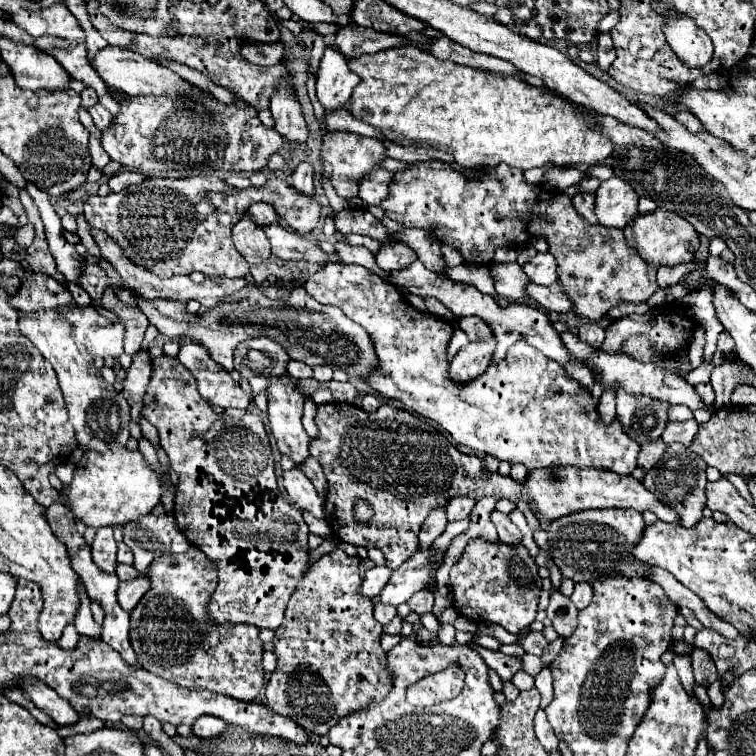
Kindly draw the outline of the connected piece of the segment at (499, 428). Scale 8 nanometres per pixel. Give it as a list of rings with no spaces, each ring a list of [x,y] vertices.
[[[328,263],[322,265],[320,271],[316,271],[306,281],[306,291],[320,303],[332,303],[340,307],[372,337],[372,343],[380,357],[380,369],[368,379],[368,385],[380,395],[388,399],[400,399],[404,407],[420,413],[426,419],[432,419],[444,431],[448,431],[458,445],[470,447],[480,455],[494,455],[510,463],[524,463],[528,471],[558,465],[572,465],[580,469],[596,467],[624,475],[630,475],[634,471],[640,445],[622,431],[618,421],[614,421],[612,425],[604,425],[598,417],[596,401],[592,399],[590,391],[580,387],[580,383],[570,379],[556,361],[544,357],[540,351],[534,351],[528,343],[520,341],[512,345],[506,359],[490,365],[490,369],[486,369],[476,381],[470,381],[468,385],[454,385],[448,377],[446,359],[452,325],[434,315],[416,311],[392,283],[384,281],[362,265]]]

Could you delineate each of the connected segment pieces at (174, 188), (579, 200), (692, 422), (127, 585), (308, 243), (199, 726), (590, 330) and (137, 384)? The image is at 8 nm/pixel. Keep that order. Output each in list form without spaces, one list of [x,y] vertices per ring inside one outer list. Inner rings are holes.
[[[216,175],[148,179],[120,193],[110,193],[108,197],[92,195],[84,203],[84,217],[92,227],[106,231],[130,261],[158,277],[188,275],[194,269],[202,271],[212,281],[224,281],[244,279],[250,271],[250,265],[232,243],[232,227],[254,201],[272,203],[282,223],[298,233],[310,233],[320,219],[318,201],[300,195],[282,179],[270,177],[260,189],[250,187],[240,191]]]
[[[578,193],[572,197],[574,209],[588,221],[588,223],[596,223],[596,215],[594,215],[594,193]]]
[[[688,419],[688,421],[674,421],[674,423],[668,423],[664,433],[662,433],[662,441],[666,445],[672,445],[672,443],[680,443],[680,445],[690,445],[694,435],[698,431],[698,423],[696,419]]]
[[[140,575],[132,581],[120,581],[120,589],[118,589],[118,603],[122,609],[132,611],[136,607],[136,603],[140,601],[140,597],[150,589],[150,581]]]
[[[280,223],[264,225],[264,233],[272,243],[272,253],[284,261],[314,261],[314,263],[326,263],[326,261],[340,261],[338,255],[326,255],[322,249],[314,243],[310,237],[300,237],[298,233],[292,233],[284,229]]]
[[[202,715],[200,721],[196,721],[192,725],[192,729],[198,737],[218,737],[224,731],[224,721],[220,721],[218,717]]]
[[[586,323],[578,327],[578,337],[586,343],[590,343],[592,347],[598,347],[604,341],[604,327],[598,323]]]
[[[140,347],[138,353],[132,357],[132,365],[126,369],[122,395],[130,403],[130,415],[134,423],[140,423],[142,417],[142,397],[146,393],[148,381],[152,373],[152,355],[148,347]]]

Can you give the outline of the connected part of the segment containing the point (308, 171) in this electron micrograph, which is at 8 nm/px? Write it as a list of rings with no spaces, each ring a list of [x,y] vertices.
[[[300,163],[294,173],[292,173],[292,187],[294,189],[300,189],[300,193],[308,193],[312,195],[314,193],[314,169],[310,163]]]

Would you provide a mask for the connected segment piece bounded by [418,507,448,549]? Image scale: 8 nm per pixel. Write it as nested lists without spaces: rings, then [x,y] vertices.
[[[444,507],[434,509],[434,511],[426,517],[426,521],[424,521],[424,525],[422,525],[420,533],[418,533],[418,547],[420,547],[420,549],[430,547],[432,541],[446,529],[446,523],[448,523],[448,521],[446,521]]]

